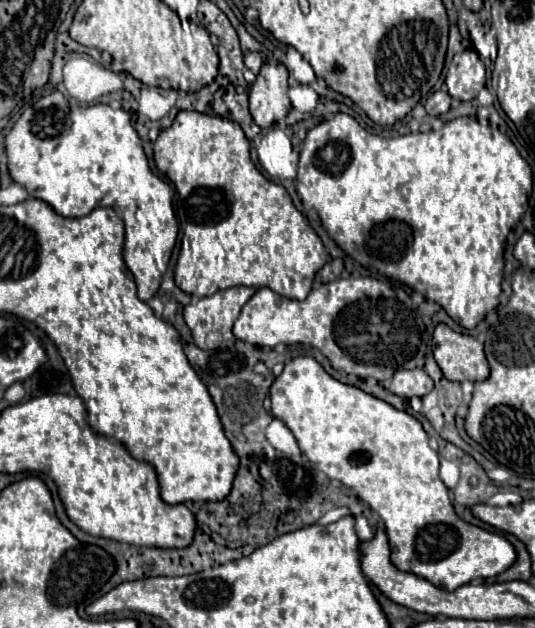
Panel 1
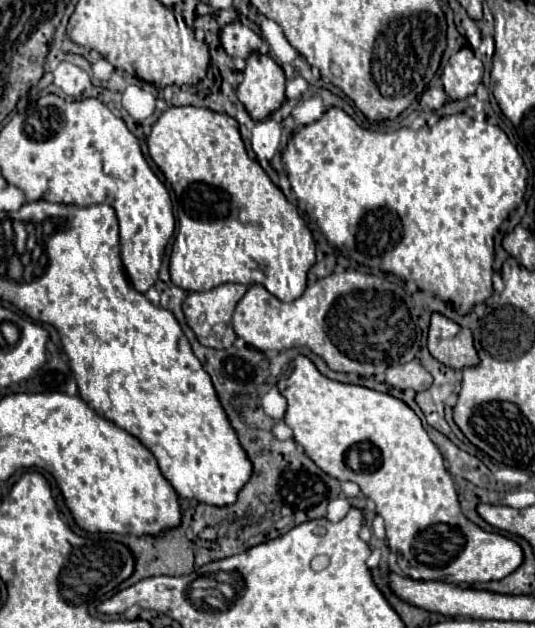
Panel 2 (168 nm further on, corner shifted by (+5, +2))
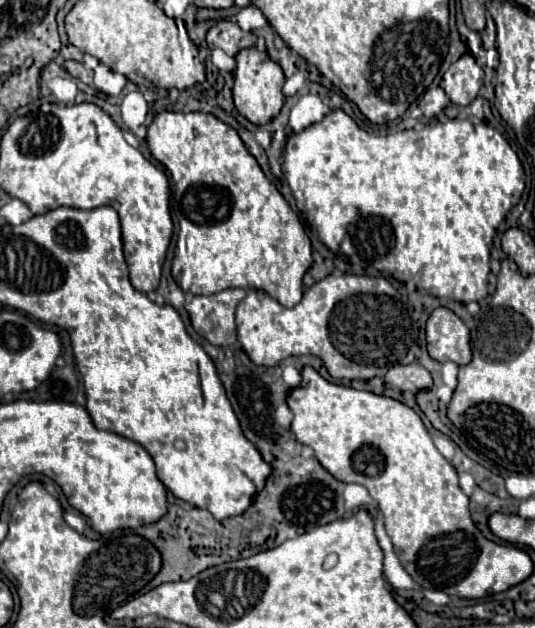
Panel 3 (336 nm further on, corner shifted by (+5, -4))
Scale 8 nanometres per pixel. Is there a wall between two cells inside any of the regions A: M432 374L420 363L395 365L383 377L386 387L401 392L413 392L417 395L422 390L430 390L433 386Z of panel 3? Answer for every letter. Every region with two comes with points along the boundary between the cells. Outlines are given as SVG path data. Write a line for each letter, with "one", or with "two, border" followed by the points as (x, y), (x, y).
A: one

